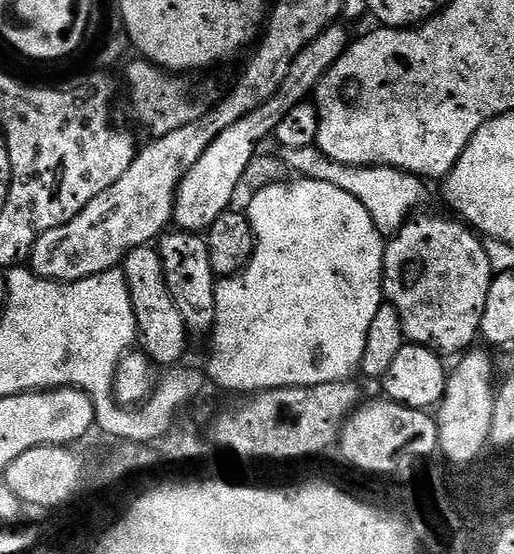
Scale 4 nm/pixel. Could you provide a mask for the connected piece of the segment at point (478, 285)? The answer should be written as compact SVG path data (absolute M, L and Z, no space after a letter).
M419 216L408 217L398 233L386 242L383 250L383 295L386 304L397 307L397 315L401 315L403 336L408 342L425 345L440 355L459 355L470 350L480 336L481 315L485 315L485 299L489 299L493 276L489 255L480 234L462 220L450 216Z

